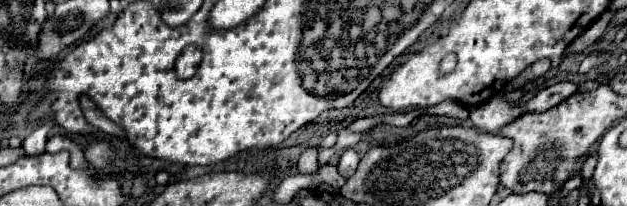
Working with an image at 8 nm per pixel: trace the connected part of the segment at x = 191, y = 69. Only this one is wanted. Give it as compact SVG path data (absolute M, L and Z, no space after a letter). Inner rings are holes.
M188 45L176 59L176 75L180 79L192 77L200 65L200 59L202 59L202 51L194 45Z

